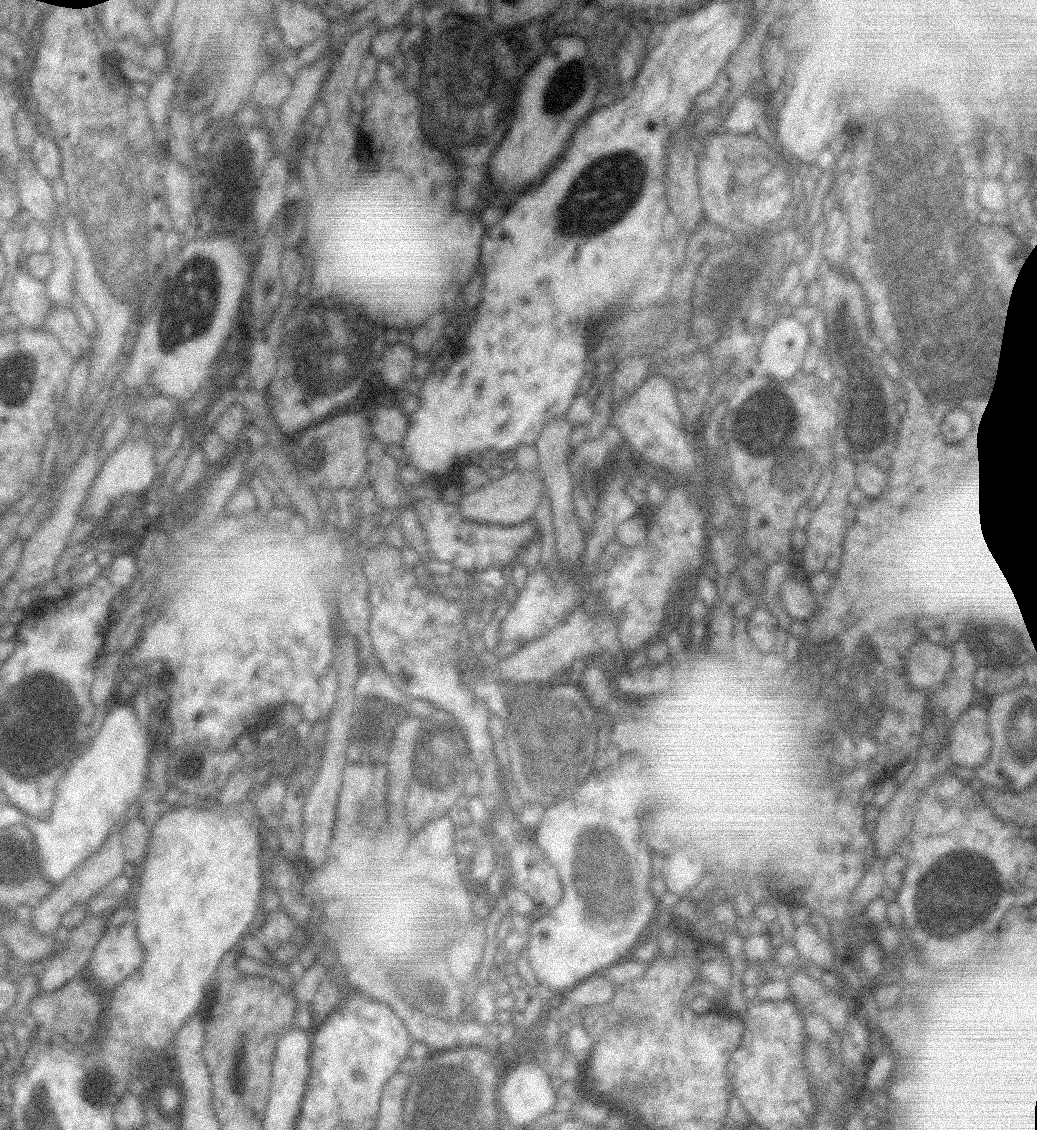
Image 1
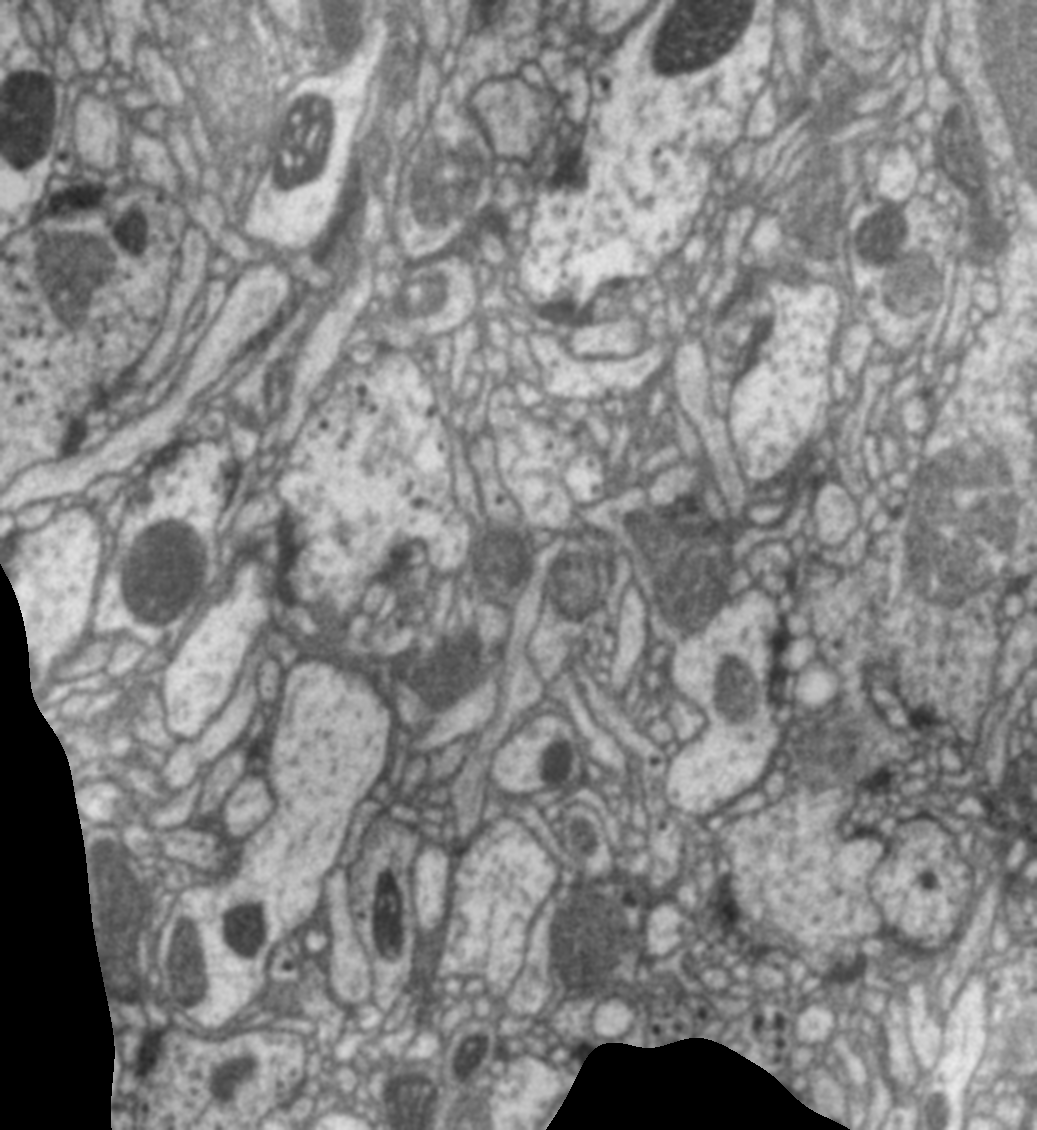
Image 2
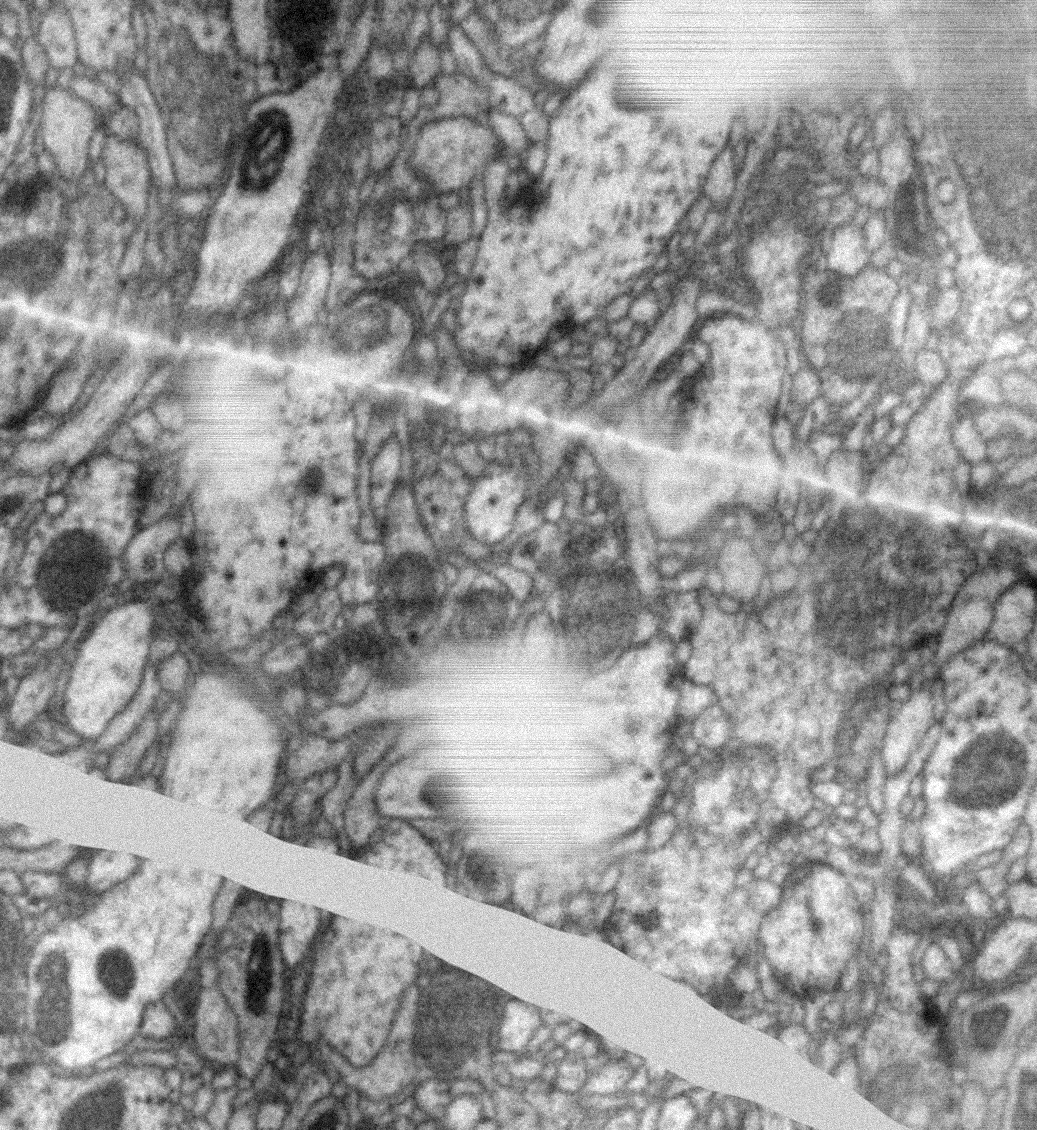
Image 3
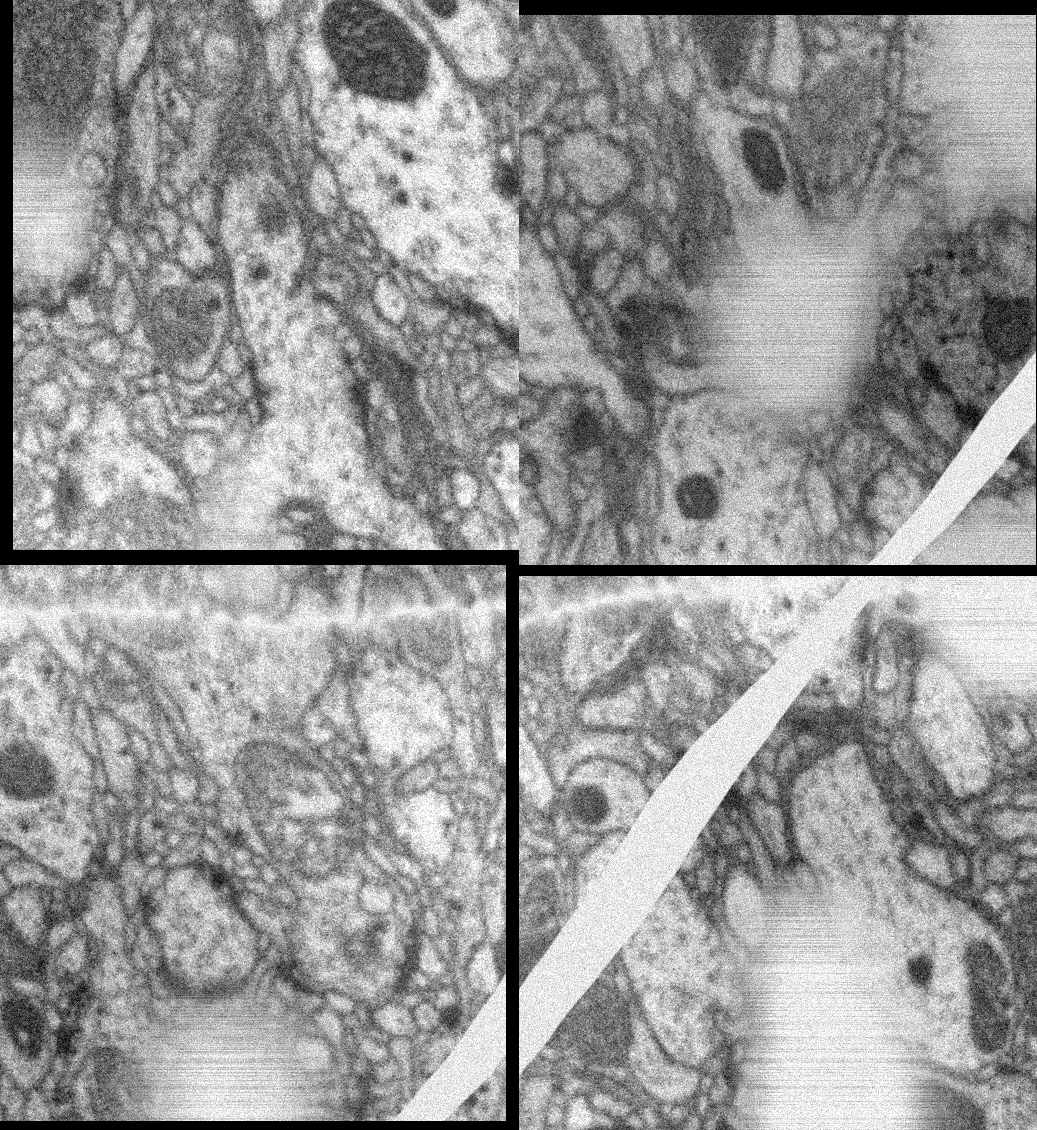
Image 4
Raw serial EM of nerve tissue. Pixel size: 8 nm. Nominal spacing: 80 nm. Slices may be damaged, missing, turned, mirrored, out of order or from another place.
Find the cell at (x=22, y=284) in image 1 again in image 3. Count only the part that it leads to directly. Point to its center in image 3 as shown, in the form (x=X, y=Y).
(x=126, y=174)

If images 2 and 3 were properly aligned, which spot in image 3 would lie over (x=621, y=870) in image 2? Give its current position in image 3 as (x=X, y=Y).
(x=512, y=893)

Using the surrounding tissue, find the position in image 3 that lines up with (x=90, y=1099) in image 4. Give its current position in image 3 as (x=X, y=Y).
(x=921, y=1104)

